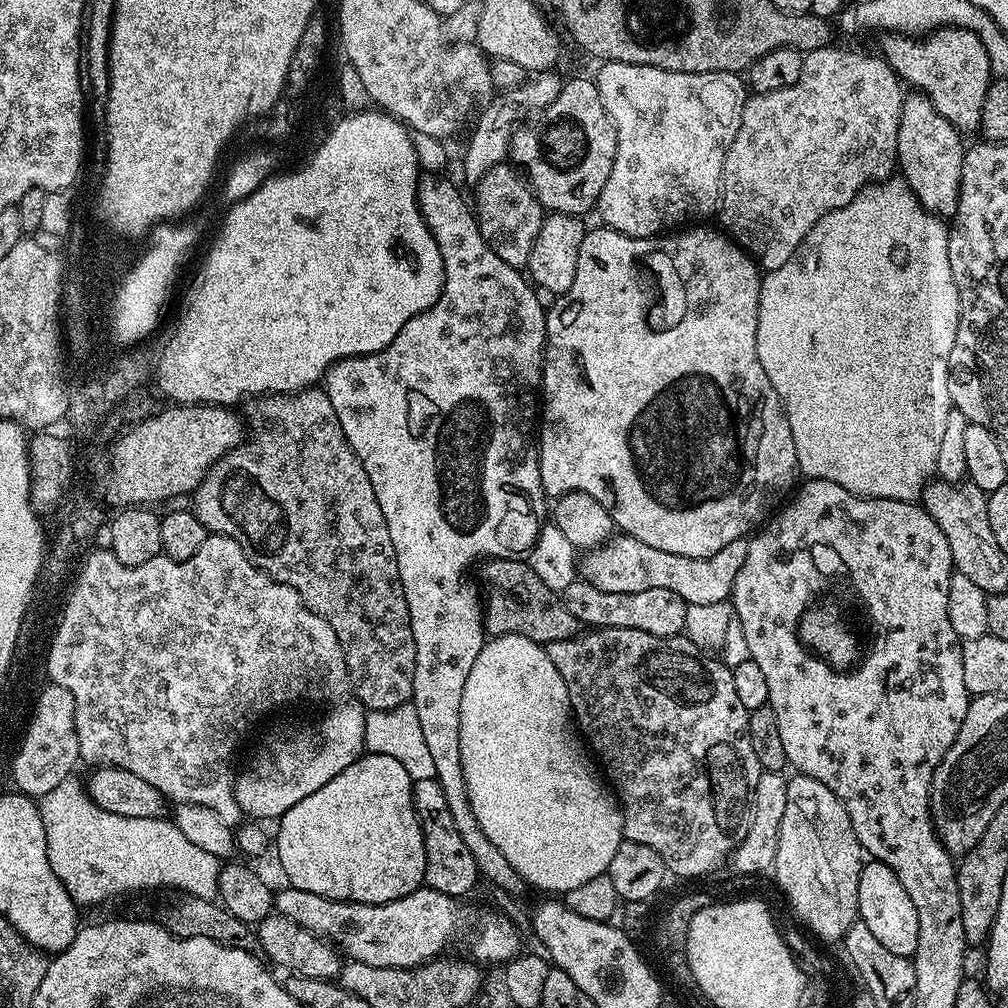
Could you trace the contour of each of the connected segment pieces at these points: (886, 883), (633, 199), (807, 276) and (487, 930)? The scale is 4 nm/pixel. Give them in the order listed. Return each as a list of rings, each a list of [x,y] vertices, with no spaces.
[[[877,860],[865,863],[858,878],[858,916],[866,922],[866,926],[870,926],[870,934],[874,934],[874,938],[878,938],[886,950],[909,958],[916,955],[918,910],[910,894],[906,894],[902,882],[898,882],[898,874],[894,874],[890,866]]]
[[[617,60],[603,61],[599,67],[600,69],[594,73],[596,89],[602,98],[602,106],[606,110],[606,114],[616,128],[614,166],[610,170],[610,178],[606,178],[606,186],[602,186],[602,194],[598,201],[598,213],[600,212],[601,218],[604,219],[601,221],[607,227],[618,230],[627,236],[646,238],[647,236],[661,235],[665,230],[676,230],[681,226],[692,226],[697,222],[707,221],[704,220],[707,216],[715,217],[720,207],[720,189],[724,178],[724,155],[726,150],[730,150],[730,142],[734,142],[734,138],[738,134],[742,122],[742,110],[750,95],[745,81],[734,72],[703,72],[702,74],[671,72],[654,66],[638,66]]]
[[[889,178],[879,182],[873,182],[863,188],[854,199],[846,206],[834,210],[821,218],[806,234],[806,238],[794,250],[794,254],[778,270],[767,273],[760,281],[760,301],[758,302],[758,362],[762,362],[762,370],[766,378],[770,378],[770,386],[778,394],[778,398],[784,407],[786,418],[790,422],[790,434],[794,434],[794,450],[796,451],[796,466],[801,473],[805,472],[808,480],[829,480],[838,482],[842,490],[850,490],[856,496],[869,496],[870,498],[890,498],[891,500],[919,501],[924,495],[924,487],[936,476],[936,463],[938,462],[938,449],[942,442],[942,434],[946,427],[946,414],[954,411],[950,398],[950,386],[948,385],[948,363],[950,362],[950,350],[954,350],[954,338],[958,334],[958,318],[960,317],[960,292],[952,280],[950,270],[950,250],[948,249],[948,228],[941,217],[927,212],[918,202],[918,198],[910,190],[910,186],[903,178]]]
[[[284,886],[274,896],[274,908],[279,915],[298,922],[315,936],[321,936],[329,944],[336,945],[349,961],[378,966],[379,968],[419,968],[422,964],[431,964],[433,960],[445,955],[444,947],[451,940],[460,940],[460,944],[469,952],[477,965],[497,964],[503,966],[509,960],[521,955],[520,932],[504,916],[496,912],[471,912],[463,908],[461,901],[455,896],[447,896],[427,886],[415,888],[410,894],[385,904],[359,904],[353,900],[335,900],[322,898],[322,894],[309,894],[306,890],[298,890]]]

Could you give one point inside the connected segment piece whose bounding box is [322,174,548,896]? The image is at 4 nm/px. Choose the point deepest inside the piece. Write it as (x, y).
(445, 419)

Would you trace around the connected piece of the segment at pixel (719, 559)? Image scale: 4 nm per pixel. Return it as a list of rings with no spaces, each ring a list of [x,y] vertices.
[[[623,534],[613,535],[607,544],[585,551],[578,560],[579,579],[598,586],[610,594],[638,594],[638,590],[674,590],[685,604],[709,605],[722,603],[731,597],[734,578],[746,562],[748,540],[735,540],[730,546],[722,546],[718,554],[702,558],[686,558],[682,554],[666,554],[666,550],[654,550],[646,542]]]

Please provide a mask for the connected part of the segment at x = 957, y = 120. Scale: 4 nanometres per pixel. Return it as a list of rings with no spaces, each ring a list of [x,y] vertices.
[[[934,28],[919,38],[889,32],[879,39],[879,55],[909,89],[927,96],[934,110],[938,110],[957,132],[975,133],[979,129],[982,102],[986,102],[986,90],[994,77],[986,48],[976,34],[965,28]]]

